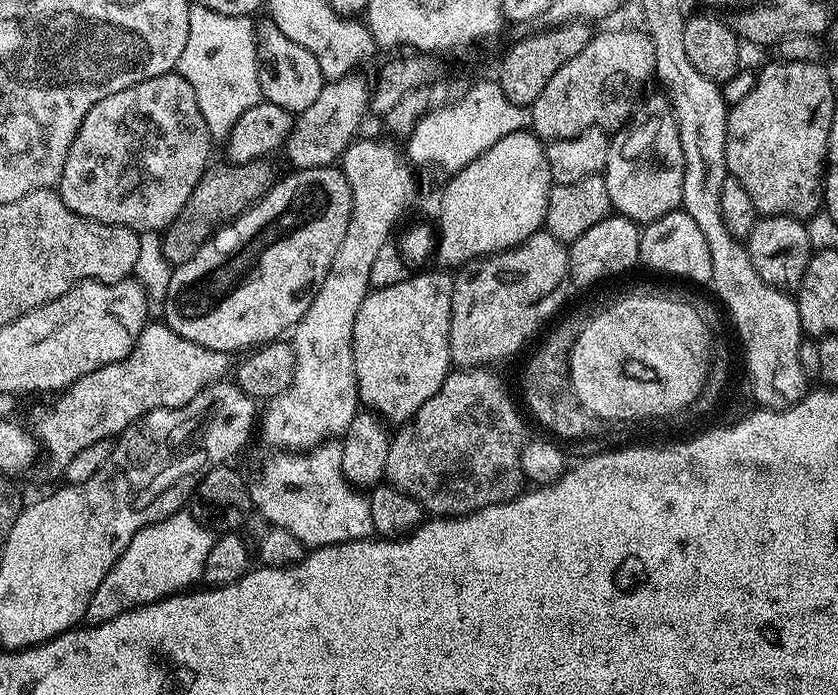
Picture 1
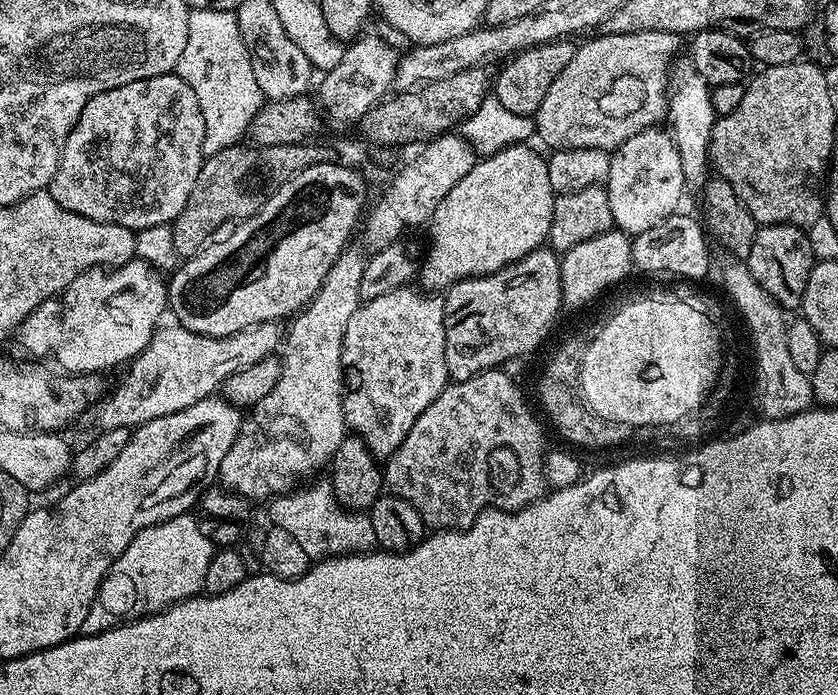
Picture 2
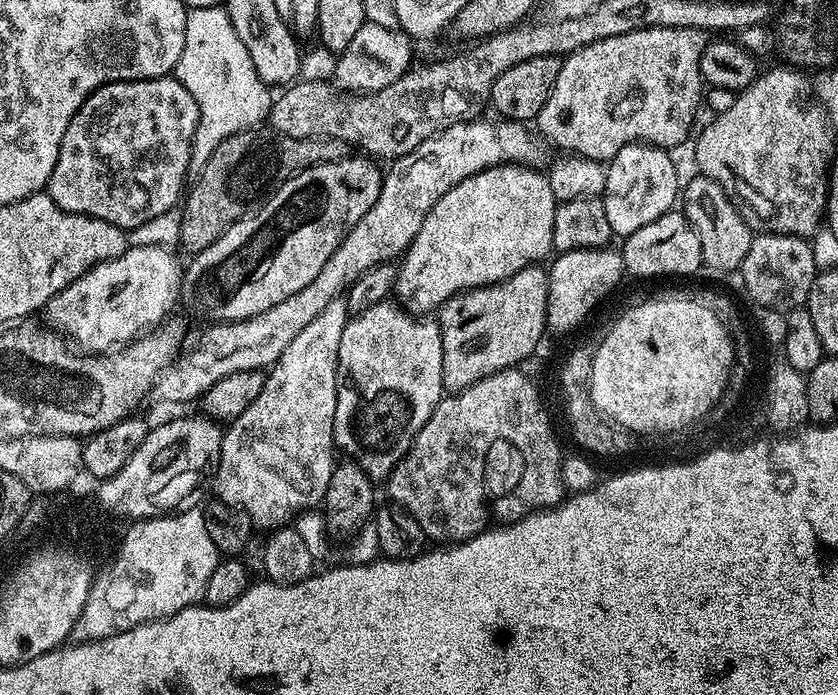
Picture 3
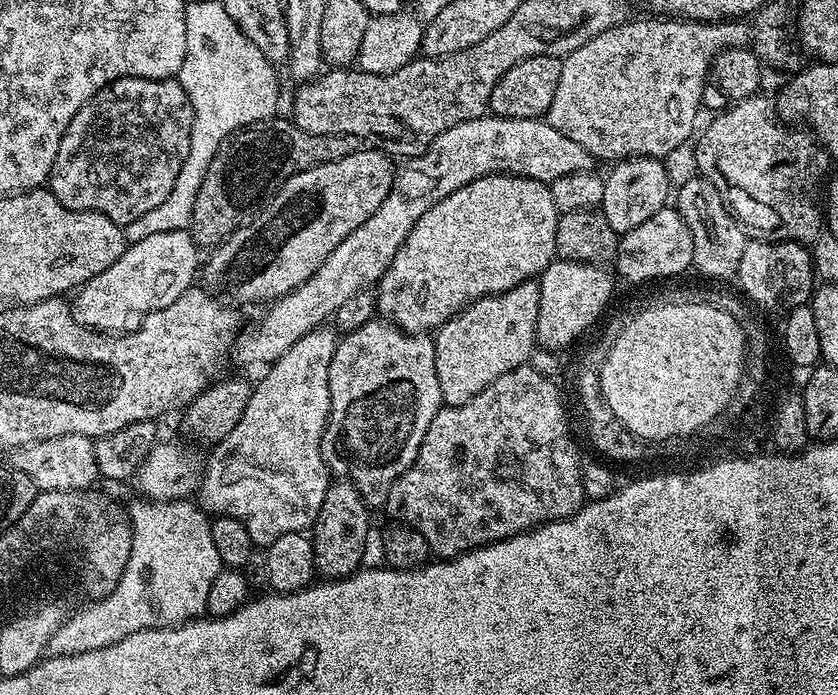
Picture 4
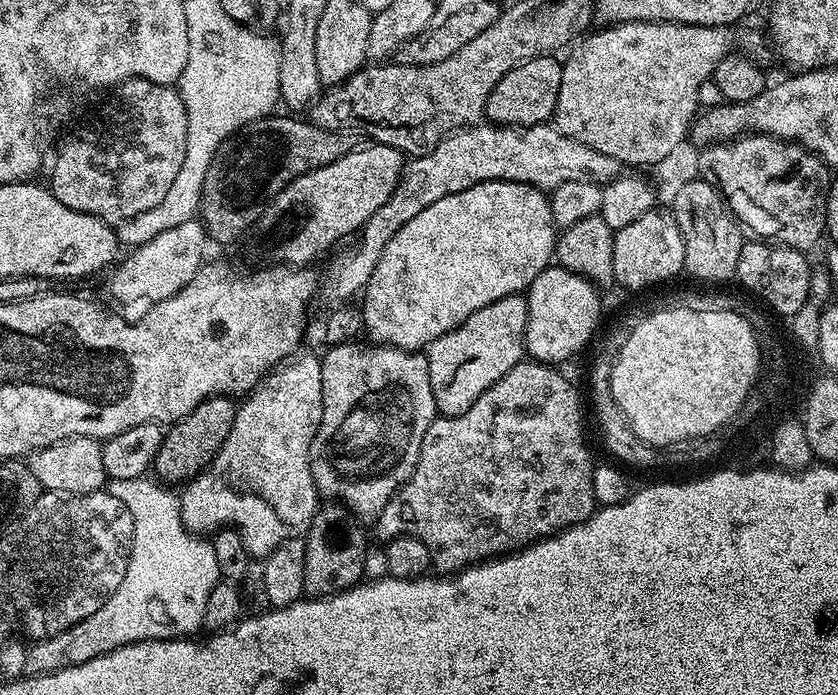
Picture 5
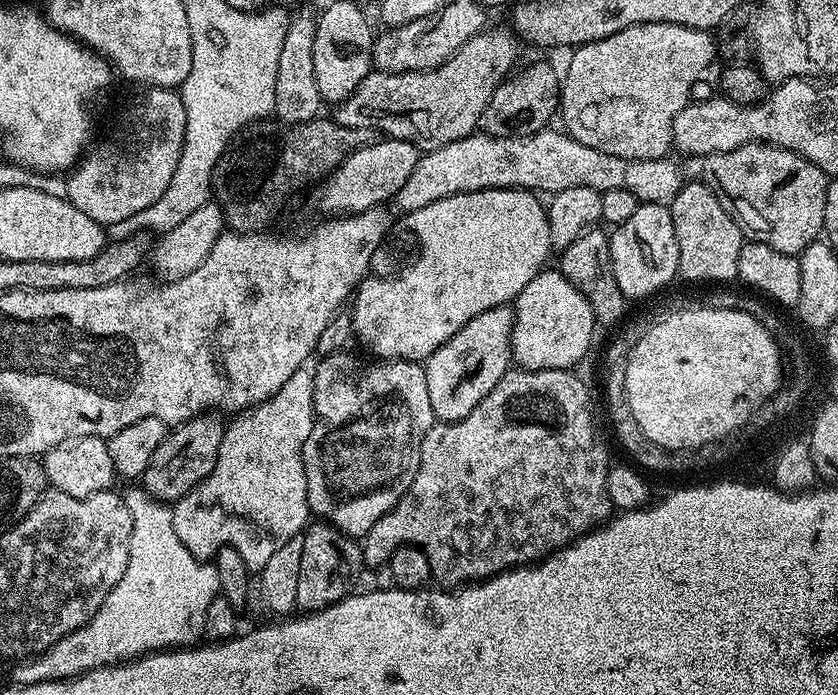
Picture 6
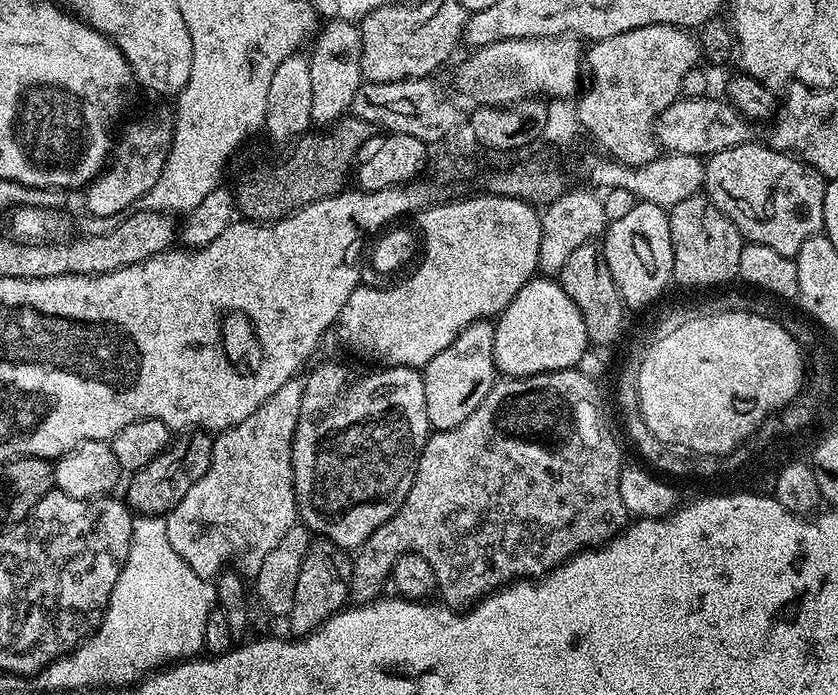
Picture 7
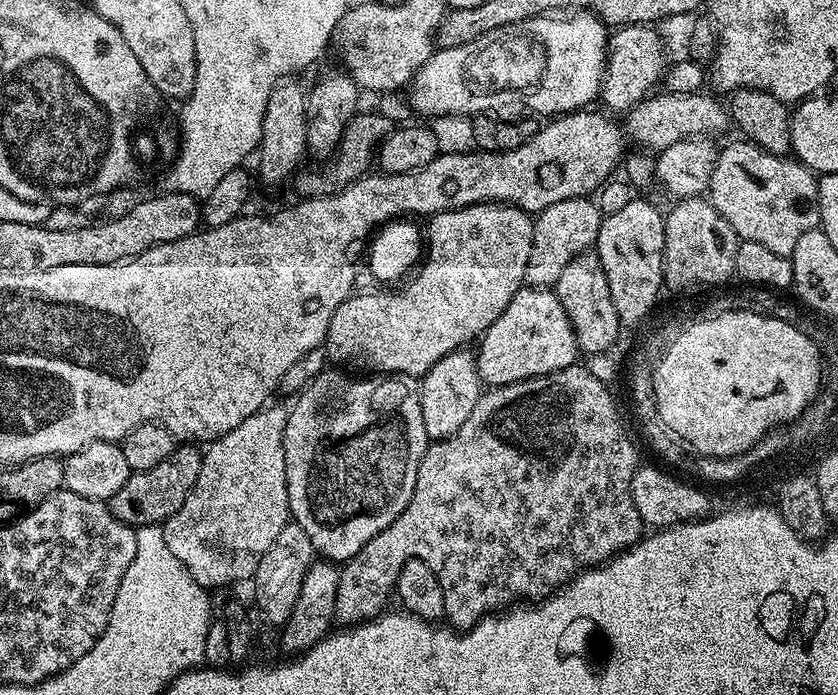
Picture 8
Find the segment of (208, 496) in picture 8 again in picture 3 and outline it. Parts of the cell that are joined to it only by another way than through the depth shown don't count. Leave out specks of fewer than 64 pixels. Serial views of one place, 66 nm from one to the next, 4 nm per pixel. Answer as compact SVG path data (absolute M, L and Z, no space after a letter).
M340 298L332 300L330 306L326 306L326 310L322 310L322 314L318 314L318 318L314 318L314 322L308 323L308 325L294 337L294 342L290 342L290 346L286 346L286 350L282 350L282 354L278 357L276 363L272 365L270 371L265 375L264 385L258 394L258 398L254 398L254 402L250 402L250 406L246 406L246 410L242 410L240 417L237 420L231 421L231 423L227 425L226 431L221 435L220 457L218 458L218 467L214 470L216 496L219 502L227 504L229 508L243 510L257 529L268 528L267 530L275 530L285 527L289 521L299 516L301 512L315 509L324 499L326 486L330 486L330 474L334 467L332 452L334 453L334 406L336 405L338 342L342 342L342 330L346 330L349 319L350 313L347 303Z

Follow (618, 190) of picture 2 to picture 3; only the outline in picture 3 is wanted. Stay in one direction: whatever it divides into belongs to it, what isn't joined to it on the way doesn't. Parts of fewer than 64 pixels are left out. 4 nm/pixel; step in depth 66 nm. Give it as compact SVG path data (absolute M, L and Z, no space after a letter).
M653 144L622 146L612 160L607 161L606 186L602 199L606 206L606 218L610 221L613 237L623 238L650 226L654 218L673 211L682 192L682 179L676 173L671 151L655 148Z

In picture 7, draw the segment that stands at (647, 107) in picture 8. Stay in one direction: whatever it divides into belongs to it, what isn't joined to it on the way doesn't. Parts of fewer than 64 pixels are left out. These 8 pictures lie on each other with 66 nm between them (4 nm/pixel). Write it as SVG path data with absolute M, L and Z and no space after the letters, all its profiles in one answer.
M708 94L685 96L662 110L654 127L659 147L665 153L677 152L707 158L715 152L730 150L753 139L753 125L741 116L738 109L733 108L727 99L711 100L710 97Z

